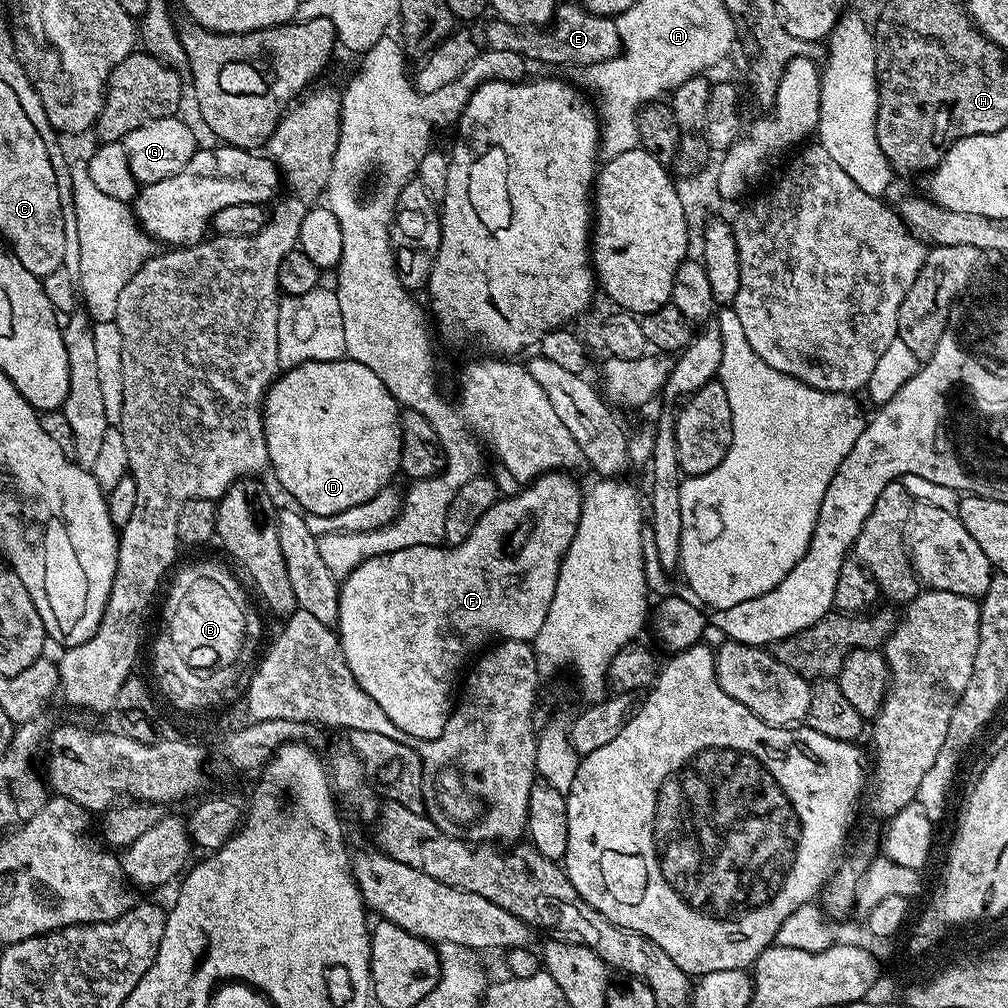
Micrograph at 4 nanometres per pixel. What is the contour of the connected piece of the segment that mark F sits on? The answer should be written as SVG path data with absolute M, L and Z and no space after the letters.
M567 471L548 472L539 476L527 486L521 487L518 495L503 497L497 500L494 506L490 506L490 510L486 510L486 514L482 514L479 522L472 527L472 533L462 543L451 546L434 544L410 546L406 550L394 550L390 554L375 556L362 562L362 566L355 568L340 584L338 622L334 628L340 637L346 666L350 666L350 674L354 674L358 686L362 686L362 690L366 690L366 694L370 694L370 698L374 698L374 702L380 707L380 712L386 714L386 718L390 718L390 722L394 722L394 726L398 726L398 730L402 730L413 741L433 740L442 734L442 730L446 730L446 722L448 717L452 715L454 697L457 695L462 673L477 653L487 649L493 642L501 640L535 641L538 630L542 630L542 624L546 622L546 614L550 614L550 604L554 602L560 564L563 563L564 555L568 553L568 547L578 530L580 515L584 506L582 488L580 492L574 477L576 476Z

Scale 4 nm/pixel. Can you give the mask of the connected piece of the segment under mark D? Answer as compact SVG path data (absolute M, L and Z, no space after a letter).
M347 358L306 362L281 371L264 395L264 433L270 472L310 515L334 515L369 502L393 483L400 472L402 454L401 407L382 386L382 378Z

